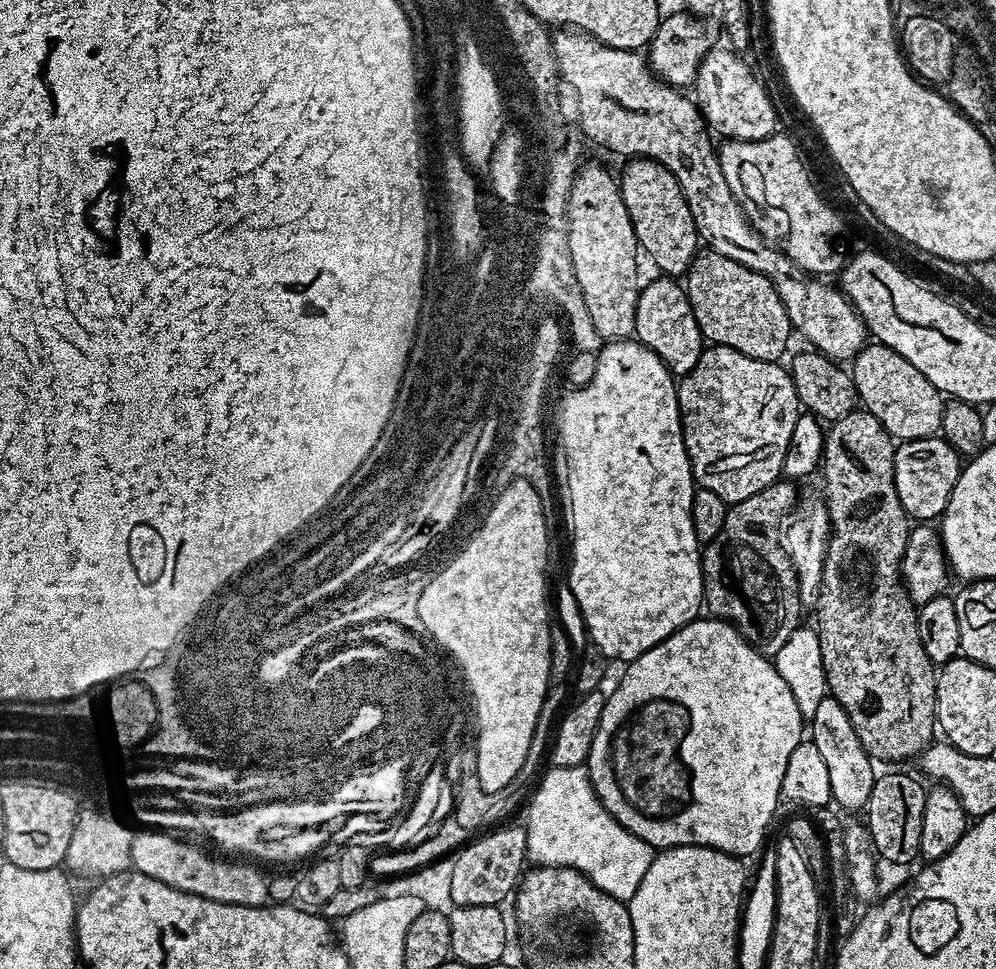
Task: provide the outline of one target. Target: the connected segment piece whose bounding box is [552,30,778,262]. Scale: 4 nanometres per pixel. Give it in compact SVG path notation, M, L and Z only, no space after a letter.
M579 30L557 32L552 36L552 49L559 79L572 87L580 103L576 112L583 135L623 158L647 158L670 170L678 178L686 206L690 206L697 237L703 243L705 240L711 251L722 254L722 258L760 256L772 262L778 256L777 249L753 228L730 186L726 186L717 145L712 145L713 137L695 99L664 83L639 51L611 48Z

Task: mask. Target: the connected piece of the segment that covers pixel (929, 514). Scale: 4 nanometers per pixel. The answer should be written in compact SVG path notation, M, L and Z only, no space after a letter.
M939 435L921 440L905 440L897 447L894 482L904 511L913 521L932 522L944 515L954 490L954 482L958 482L960 477L961 467L962 458Z

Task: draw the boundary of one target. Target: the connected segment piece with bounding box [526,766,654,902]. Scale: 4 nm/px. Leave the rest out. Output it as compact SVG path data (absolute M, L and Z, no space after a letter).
M549 767L539 777L527 804L527 859L533 865L545 868L573 868L581 872L598 890L602 890L614 898L625 902L630 898L634 898L634 890L638 890L638 886L642 886L642 878L646 878L646 870L650 870L650 862L652 861L654 850L645 840L630 834L630 830L626 830L619 824L608 813L606 806L602 806L602 802L588 777L587 767Z

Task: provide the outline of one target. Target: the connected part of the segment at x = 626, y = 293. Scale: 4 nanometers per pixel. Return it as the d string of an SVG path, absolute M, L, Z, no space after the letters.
M581 163L568 194L567 222L570 262L584 295L585 306L594 321L594 330L598 330L604 342L629 339L636 330L636 303L640 297L635 278L635 250L638 245L626 202L622 202L617 177L611 176L600 164Z

